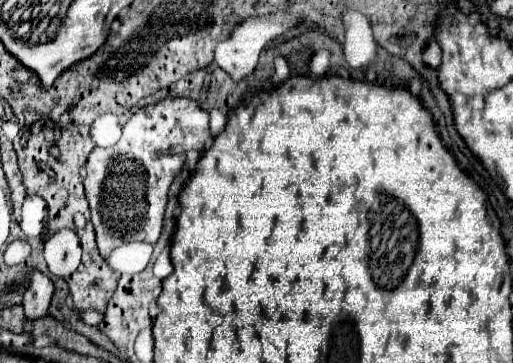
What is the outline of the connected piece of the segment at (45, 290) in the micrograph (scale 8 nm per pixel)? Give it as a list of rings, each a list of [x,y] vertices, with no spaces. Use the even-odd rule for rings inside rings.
[[[29,269],[27,289],[21,303],[27,319],[43,317],[49,309],[51,297],[53,297],[53,281],[47,275],[43,275],[39,269]]]

